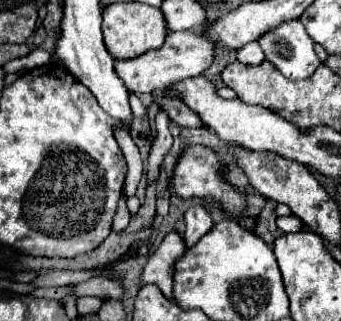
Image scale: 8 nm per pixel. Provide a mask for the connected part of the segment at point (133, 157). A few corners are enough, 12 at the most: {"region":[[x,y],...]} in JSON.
{"region":[[125,128],[115,138],[127,162],[123,190],[135,196],[143,176],[139,148]]}

